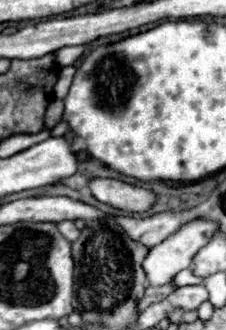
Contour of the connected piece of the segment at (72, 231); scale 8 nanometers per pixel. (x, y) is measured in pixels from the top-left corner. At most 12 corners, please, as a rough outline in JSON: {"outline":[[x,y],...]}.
{"outline":[[72,221],[58,223],[58,231],[76,241],[80,231]]}

